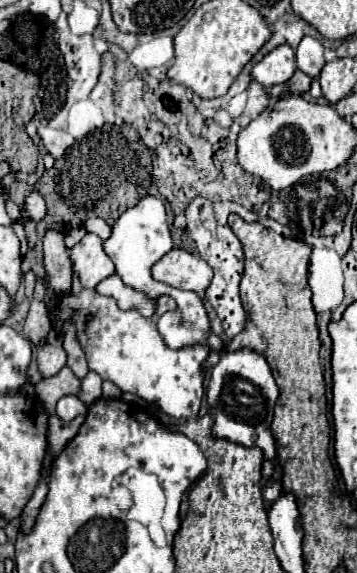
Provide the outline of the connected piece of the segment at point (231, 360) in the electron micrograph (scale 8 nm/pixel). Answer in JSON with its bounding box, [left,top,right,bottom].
[207,350,279,508]

